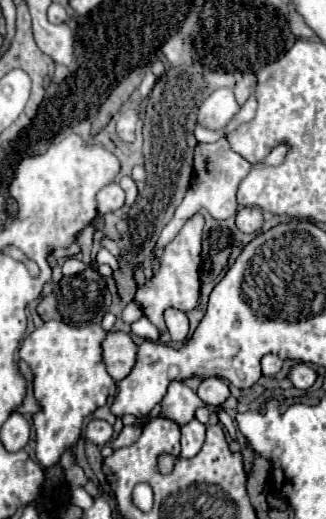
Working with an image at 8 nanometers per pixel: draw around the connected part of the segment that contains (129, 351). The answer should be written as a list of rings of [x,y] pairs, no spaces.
[[[109,332],[103,340],[103,358],[107,364],[107,372],[115,382],[123,380],[131,368],[135,366],[137,346],[131,336],[123,332]]]

